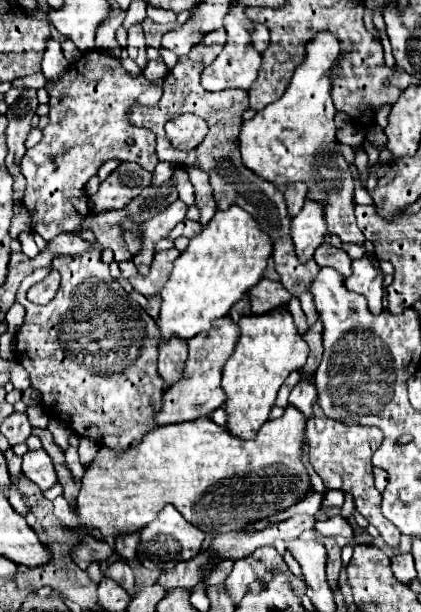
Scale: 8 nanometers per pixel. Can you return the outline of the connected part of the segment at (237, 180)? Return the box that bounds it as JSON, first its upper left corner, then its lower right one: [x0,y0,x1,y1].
[129,29,319,327]

